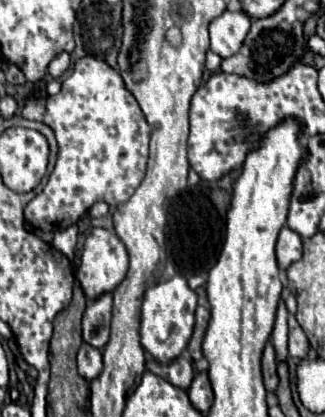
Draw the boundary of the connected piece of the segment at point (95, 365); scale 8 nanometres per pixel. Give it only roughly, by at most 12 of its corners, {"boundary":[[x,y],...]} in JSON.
{"boundary":[[84,343],[78,351],[78,373],[92,381],[102,371],[102,353]]}

